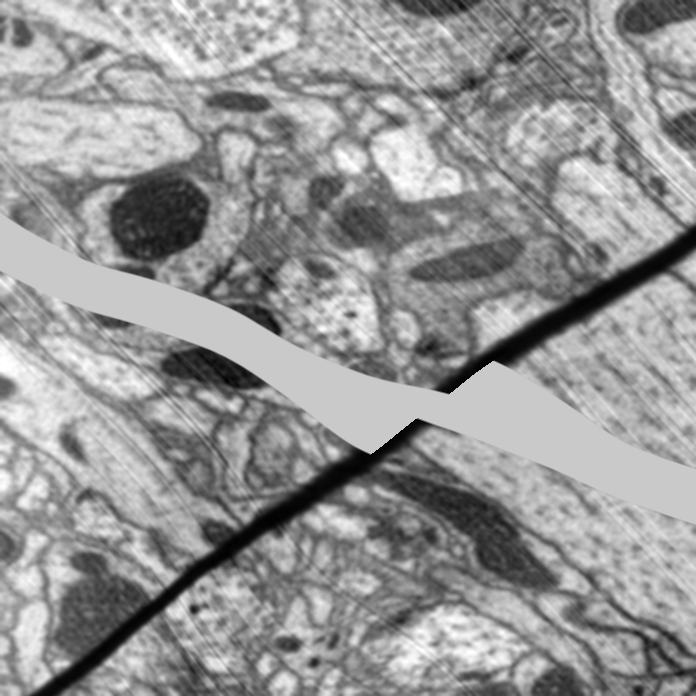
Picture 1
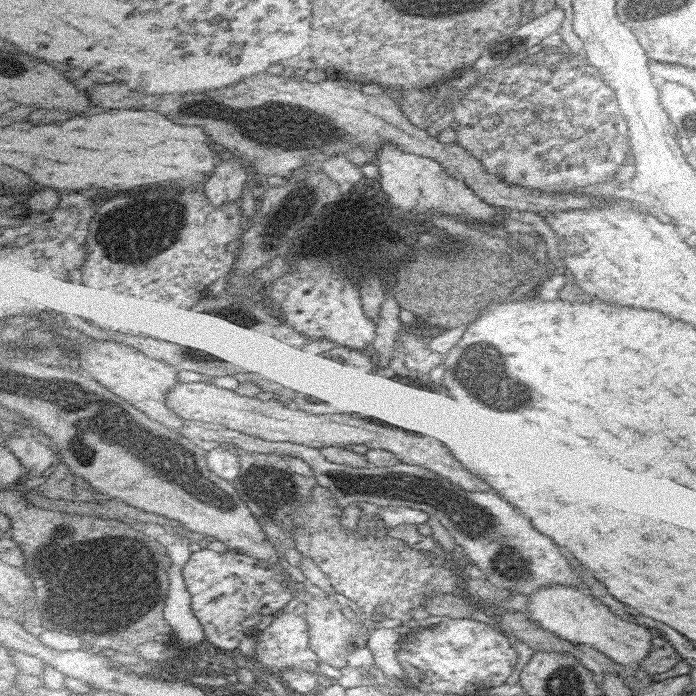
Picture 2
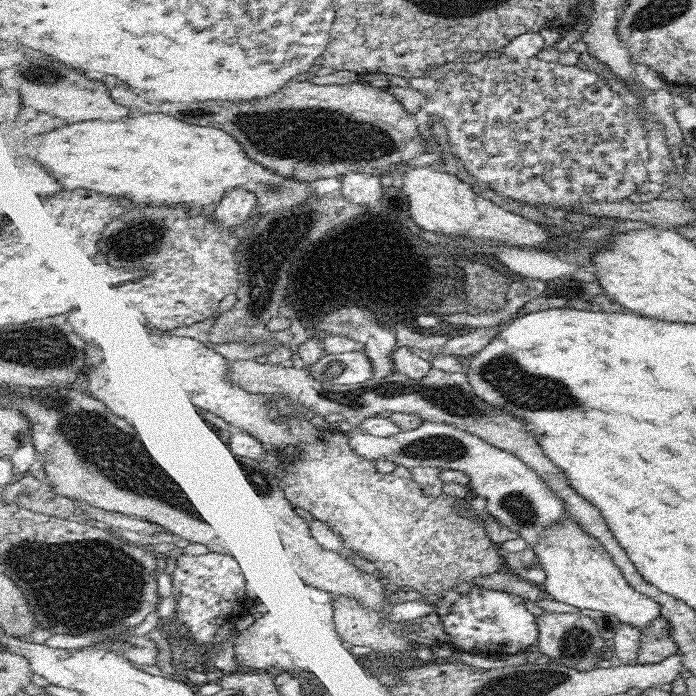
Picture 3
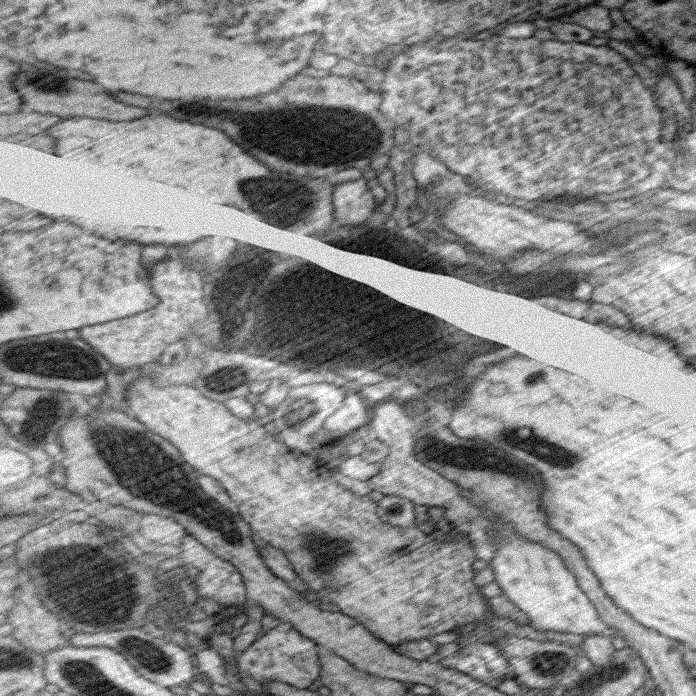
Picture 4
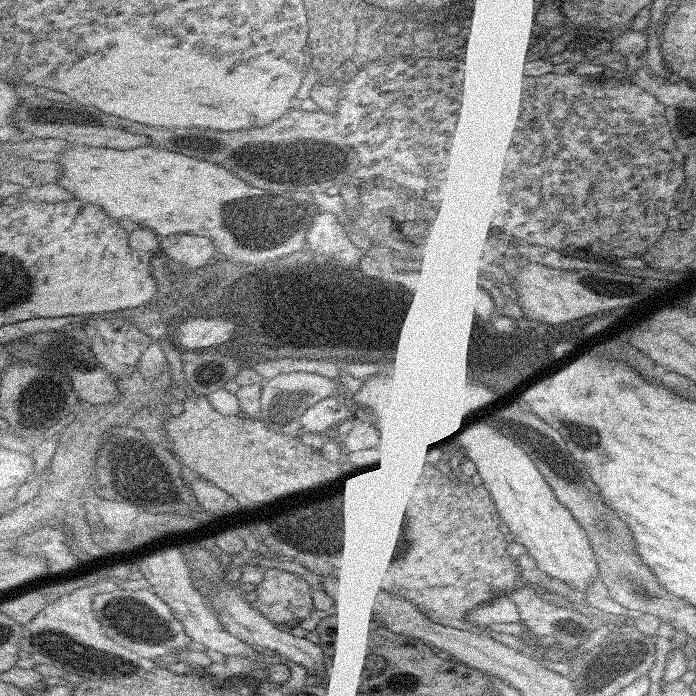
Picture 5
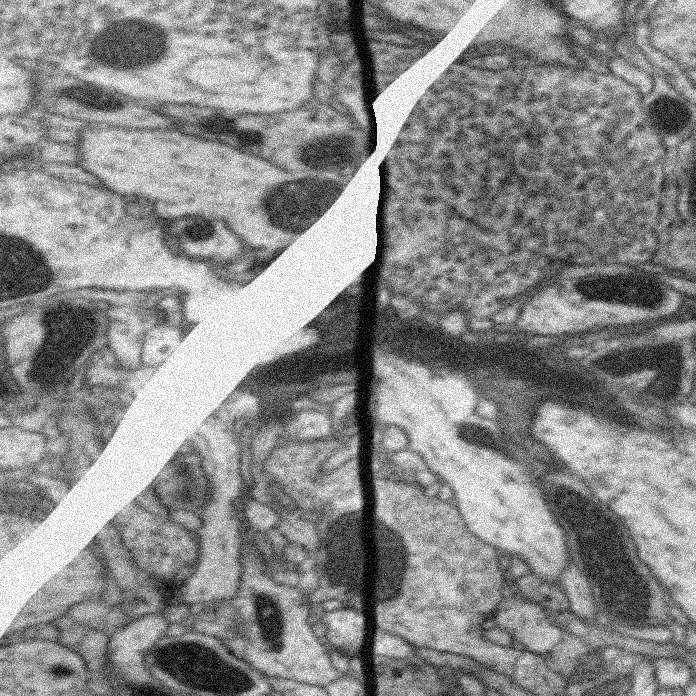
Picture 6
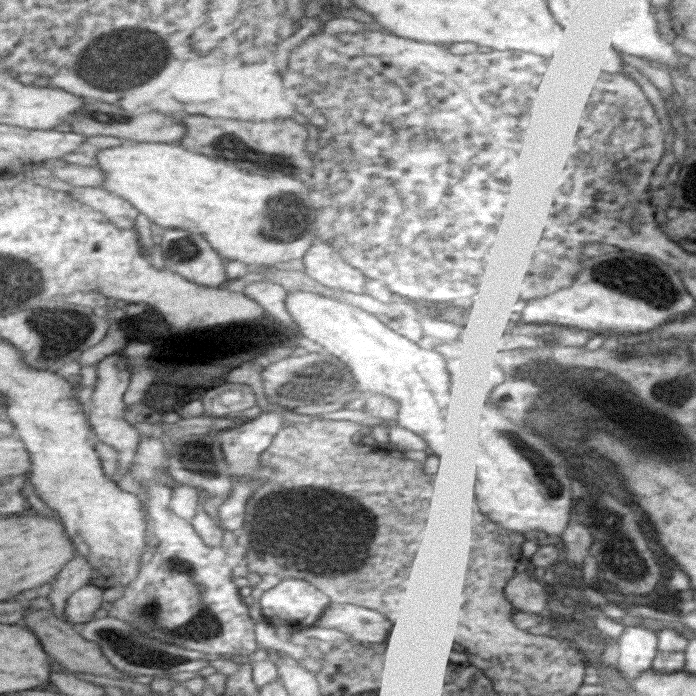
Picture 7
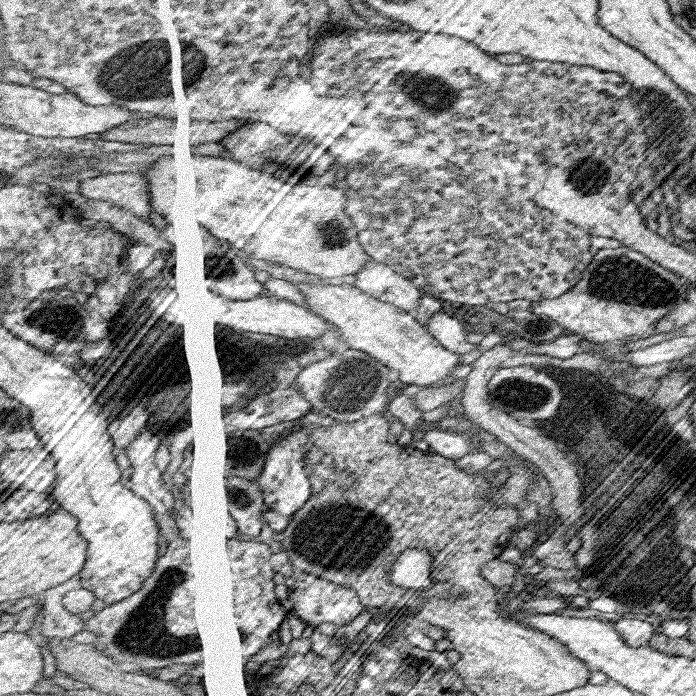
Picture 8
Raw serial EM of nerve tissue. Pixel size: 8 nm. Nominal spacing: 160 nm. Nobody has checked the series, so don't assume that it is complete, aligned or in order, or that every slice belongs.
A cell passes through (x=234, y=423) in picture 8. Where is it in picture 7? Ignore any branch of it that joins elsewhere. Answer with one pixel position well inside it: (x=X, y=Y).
(x=227, y=399)

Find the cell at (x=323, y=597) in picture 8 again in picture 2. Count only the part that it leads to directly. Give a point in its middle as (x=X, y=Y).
(x=288, y=643)

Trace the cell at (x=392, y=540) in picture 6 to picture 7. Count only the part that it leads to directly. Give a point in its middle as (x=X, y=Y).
(x=360, y=521)

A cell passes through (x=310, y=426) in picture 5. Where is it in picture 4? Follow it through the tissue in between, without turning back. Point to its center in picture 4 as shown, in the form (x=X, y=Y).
(x=352, y=415)

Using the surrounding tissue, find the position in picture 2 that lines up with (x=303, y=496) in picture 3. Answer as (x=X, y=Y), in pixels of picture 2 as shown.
(x=279, y=525)

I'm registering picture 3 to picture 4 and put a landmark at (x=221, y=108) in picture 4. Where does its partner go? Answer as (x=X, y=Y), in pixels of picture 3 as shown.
(x=231, y=116)

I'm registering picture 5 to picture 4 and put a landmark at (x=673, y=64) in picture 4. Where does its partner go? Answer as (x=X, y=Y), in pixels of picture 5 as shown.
(x=695, y=106)

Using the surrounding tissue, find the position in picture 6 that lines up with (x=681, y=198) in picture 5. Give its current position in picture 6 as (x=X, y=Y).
(x=673, y=195)

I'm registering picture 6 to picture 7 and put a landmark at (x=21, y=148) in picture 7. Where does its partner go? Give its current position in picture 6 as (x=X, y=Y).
(x=19, y=131)

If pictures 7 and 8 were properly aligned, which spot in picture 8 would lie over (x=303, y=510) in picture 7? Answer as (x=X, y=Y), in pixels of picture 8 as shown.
(x=339, y=516)

